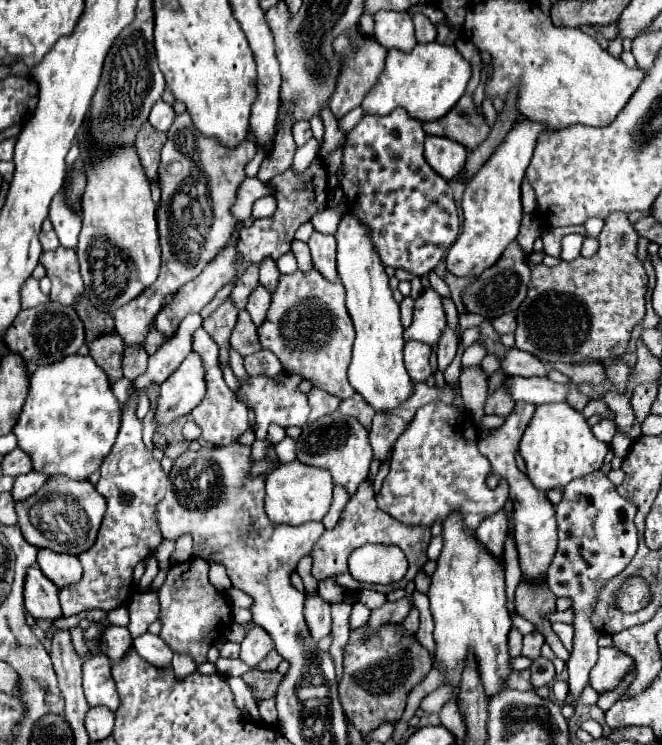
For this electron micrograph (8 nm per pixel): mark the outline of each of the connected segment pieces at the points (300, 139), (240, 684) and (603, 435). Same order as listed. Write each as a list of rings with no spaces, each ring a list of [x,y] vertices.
[[[296,121],[292,127],[292,133],[294,133],[294,141],[298,147],[304,145],[312,137],[312,129],[310,129],[308,121]]]
[[[226,677],[226,683],[230,685],[230,689],[232,689],[234,697],[236,697],[236,705],[240,707],[244,717],[248,717],[248,719],[252,719],[256,723],[262,723],[262,719],[258,715],[258,709],[256,709],[256,699],[248,691],[246,683],[242,681],[242,677]]]
[[[600,421],[598,425],[594,425],[594,427],[592,427],[592,431],[594,431],[594,435],[596,435],[600,441],[610,443],[610,441],[612,441],[612,437],[614,437],[616,425],[614,425],[614,421]]]

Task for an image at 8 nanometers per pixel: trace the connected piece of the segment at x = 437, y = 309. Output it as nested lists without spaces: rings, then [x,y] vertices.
[[[428,287],[414,305],[414,321],[404,331],[404,339],[416,339],[424,343],[438,343],[440,335],[446,329],[446,311],[442,303],[442,295],[434,291],[434,287]]]

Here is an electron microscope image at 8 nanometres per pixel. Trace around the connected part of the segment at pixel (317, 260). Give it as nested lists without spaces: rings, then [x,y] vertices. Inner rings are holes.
[[[318,231],[312,233],[308,241],[310,253],[312,253],[312,263],[314,269],[320,271],[320,275],[328,281],[338,281],[338,271],[336,271],[336,239],[332,235],[322,235]]]

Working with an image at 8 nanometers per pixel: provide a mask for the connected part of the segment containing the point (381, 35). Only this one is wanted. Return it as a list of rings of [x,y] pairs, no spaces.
[[[378,11],[374,15],[374,37],[386,49],[412,49],[416,45],[412,17],[404,11]]]

